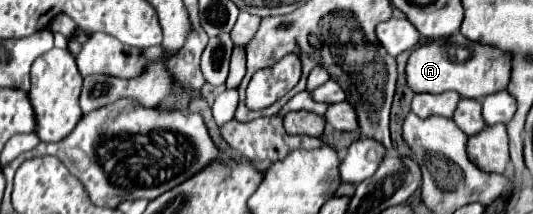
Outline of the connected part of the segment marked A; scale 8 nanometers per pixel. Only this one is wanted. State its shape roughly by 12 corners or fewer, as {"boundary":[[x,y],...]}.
{"boundary":[[459,32],[417,48],[415,92],[481,100],[509,86],[513,56]]}

